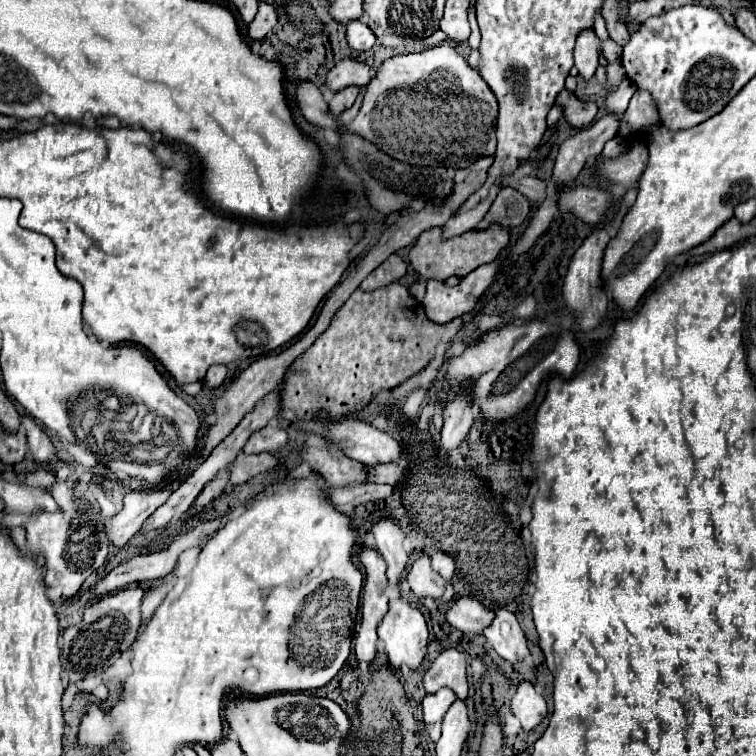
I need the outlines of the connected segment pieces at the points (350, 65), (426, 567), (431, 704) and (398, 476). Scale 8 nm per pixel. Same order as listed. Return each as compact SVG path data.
M344 59L338 61L336 67L328 73L326 83L332 91L340 91L348 85L358 85L364 87L372 77L374 77L374 69L364 63L364 61L356 61L356 59Z
M426 555L414 561L414 565L410 567L410 573L408 573L406 581L410 583L414 595L420 597L420 599L432 597L432 599L450 603L450 601L454 601L454 597L456 597L452 583L444 581L444 579L432 569L430 557L426 557Z
M442 687L432 695L426 695L422 701L422 709L424 709L424 723L428 729L428 735L432 741L440 739L440 725L444 719L444 713L450 709L450 705L456 701L454 691Z
M400 463L368 467L368 481L372 481L372 483L398 485L398 483L402 483L402 477L406 477L406 467Z

